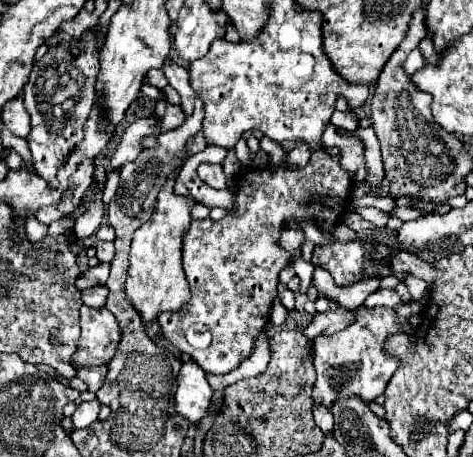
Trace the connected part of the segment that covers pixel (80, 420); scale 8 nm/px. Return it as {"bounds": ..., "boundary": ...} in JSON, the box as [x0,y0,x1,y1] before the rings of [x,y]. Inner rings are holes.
{"bounds":[72,400,100,430],"boundary":[[[98,400],[82,402],[82,404],[76,408],[76,412],[72,414],[72,430],[88,428],[92,422],[96,422],[96,420],[98,420],[98,410],[100,410]]]}

